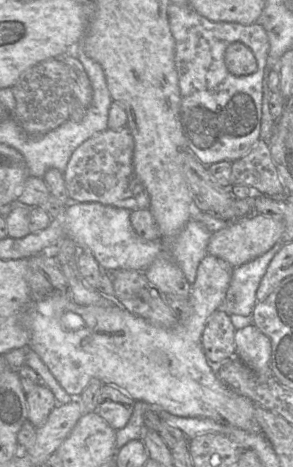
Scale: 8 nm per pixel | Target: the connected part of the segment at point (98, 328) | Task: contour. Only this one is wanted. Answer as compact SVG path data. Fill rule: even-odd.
M207 254L199 263L196 279L191 284L189 293L191 315L186 320L179 320L171 328L151 324L120 304L79 305L70 298L68 291L52 292L43 300L31 301L22 309L20 323L30 334L29 349L41 358L60 386L73 398L82 393L91 379L97 378L104 384L118 387L135 402L156 404L170 414L208 418L250 433L261 433L255 418L255 405L217 377L212 364L204 354L201 343L207 319L219 309L225 299L233 268L226 261Z

